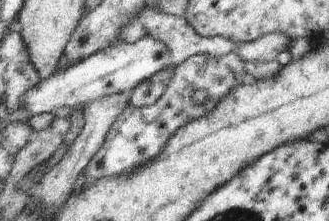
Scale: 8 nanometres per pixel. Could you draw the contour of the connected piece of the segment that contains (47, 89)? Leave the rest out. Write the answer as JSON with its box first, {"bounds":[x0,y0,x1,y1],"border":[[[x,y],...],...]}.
{"bounds":[21,35,170,116],"border":[[[146,35],[134,44],[118,42],[116,45],[113,44],[94,53],[78,64],[57,70],[47,79],[41,79],[22,97],[21,107],[30,116],[35,116],[41,113],[52,114],[59,107],[62,109],[62,107],[79,104],[85,106],[88,103],[133,90],[142,81],[164,70],[170,61],[170,49],[162,41],[156,41],[150,35]]]}

